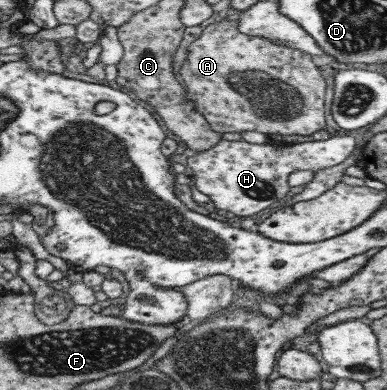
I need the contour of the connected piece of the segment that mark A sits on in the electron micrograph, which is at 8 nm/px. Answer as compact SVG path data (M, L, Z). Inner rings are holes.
M234 17L226 20L221 20L207 25L199 35L199 37L191 42L185 48L185 58L183 63L179 66L179 76L185 84L185 98L189 102L193 102L195 112L199 112L211 130L216 133L223 134L223 132L261 132L267 136L309 136L313 132L325 130L325 120L323 112L323 92L325 92L325 80L319 74L318 67L311 61L311 55L299 51L297 49L289 48L285 45L277 45L265 39L265 37L246 35L237 31L237 21Z

